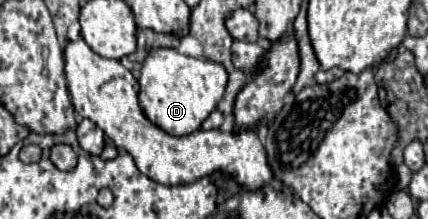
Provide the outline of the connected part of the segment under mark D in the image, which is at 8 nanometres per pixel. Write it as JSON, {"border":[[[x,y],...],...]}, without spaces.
{"border":[[[152,49],[142,63],[138,103],[144,115],[170,135],[188,135],[198,131],[202,121],[216,109],[226,89],[226,71],[220,63],[194,59],[174,49]]]}

